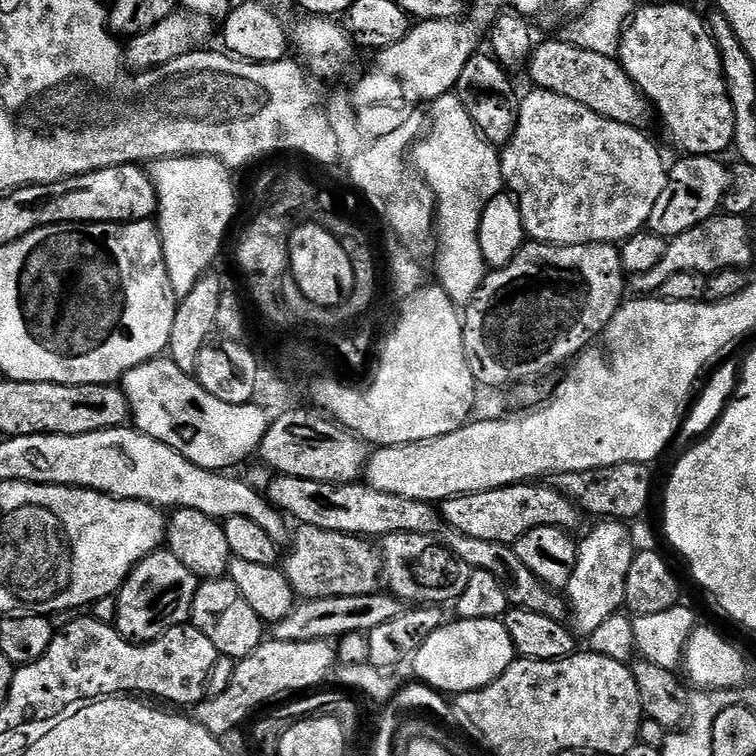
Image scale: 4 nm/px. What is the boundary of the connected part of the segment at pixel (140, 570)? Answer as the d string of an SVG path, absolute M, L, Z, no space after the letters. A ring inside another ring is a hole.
M151 552L145 560L136 564L115 597L116 631L126 640L147 642L157 640L172 628L187 625L192 615L197 583L198 577L186 570L186 566L182 566L172 552Z

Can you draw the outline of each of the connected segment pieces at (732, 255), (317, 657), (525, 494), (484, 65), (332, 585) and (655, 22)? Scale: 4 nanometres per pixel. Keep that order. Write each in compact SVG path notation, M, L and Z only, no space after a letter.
M717 214L710 220L701 220L698 226L686 230L686 234L678 234L668 240L666 254L658 266L646 270L646 274L631 277L630 288L636 294L659 293L662 282L666 278L674 278L676 272L698 272L707 278L718 270L727 268L747 269L752 260L752 234L748 230L749 221L743 216Z
M265 639L264 643L258 646L258 650L254 650L254 654L237 663L233 680L222 694L214 698L205 698L195 705L194 719L211 736L222 737L228 732L237 731L241 727L240 723L255 708L260 708L263 704L286 695L287 692L304 694L312 690L307 688L322 683L327 676L331 677L337 664L336 649L329 641L282 642Z
M544 482L511 484L498 490L471 492L461 496L451 496L439 505L438 511L447 527L470 538L482 538L482 542L498 542L515 545L522 534L538 530L542 526L573 530L580 524L582 513L570 498L562 495L557 488Z
M481 50L466 62L454 89L462 106L466 106L466 114L470 114L474 127L497 150L510 142L520 113L521 97L516 96L516 88L508 81L508 76L509 69L499 64L495 56Z
M299 525L291 533L290 543L287 545L289 548L286 548L286 555L282 560L284 577L300 600L370 594L382 584L382 556L377 545L375 548L372 544L375 543L371 539L362 536L348 536L345 532Z
M648 4L645 8L637 7L634 15L629 19L625 29L624 35L620 38L620 51L618 53L618 61L621 67L624 68L626 74L632 79L633 83L640 88L645 98L652 105L655 115L658 120L664 123L664 132L672 139L672 144L676 148L681 148L681 153L689 156L715 156L719 157L720 152L724 152L733 147L734 144L734 110L730 106L730 98L726 90L724 82L724 75L722 74L722 64L720 62L720 55L718 48L712 36L708 32L708 25L703 15L699 16L692 8L687 8L684 4Z

